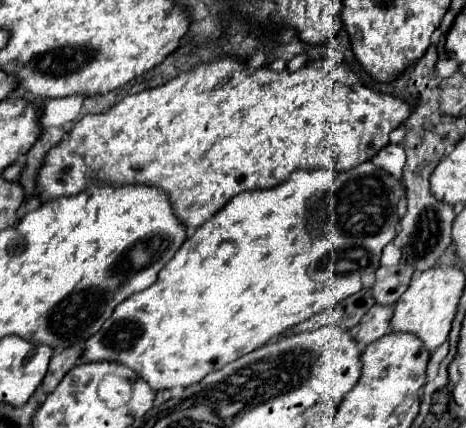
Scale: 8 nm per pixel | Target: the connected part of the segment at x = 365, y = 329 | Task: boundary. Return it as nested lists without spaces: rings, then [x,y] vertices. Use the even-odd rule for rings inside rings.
[[[375,304],[373,308],[369,308],[369,312],[359,322],[359,328],[355,332],[355,342],[359,345],[367,346],[371,342],[375,342],[377,338],[385,336],[389,332],[391,316],[393,316],[391,306]]]

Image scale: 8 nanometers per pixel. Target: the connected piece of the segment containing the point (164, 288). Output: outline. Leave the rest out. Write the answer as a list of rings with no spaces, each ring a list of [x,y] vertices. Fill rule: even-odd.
[[[363,162],[361,166],[349,170],[349,172],[335,172],[335,170],[295,170],[289,180],[275,188],[267,190],[253,190],[245,194],[237,194],[231,198],[211,220],[207,220],[203,226],[199,226],[175,252],[175,256],[163,266],[159,272],[159,278],[153,286],[139,294],[131,294],[127,300],[123,300],[113,314],[105,320],[101,330],[93,334],[85,342],[85,350],[81,354],[81,362],[119,362],[123,366],[129,366],[135,370],[153,390],[169,390],[175,386],[189,386],[199,382],[203,376],[207,376],[213,370],[223,368],[225,364],[245,356],[247,352],[267,344],[271,338],[279,336],[287,328],[311,318],[313,314],[333,308],[351,294],[359,292],[361,278],[375,272],[379,268],[379,256],[387,242],[395,238],[395,226],[399,222],[397,216],[397,202],[403,196],[403,184],[389,176],[387,172],[375,168],[371,162]]]

